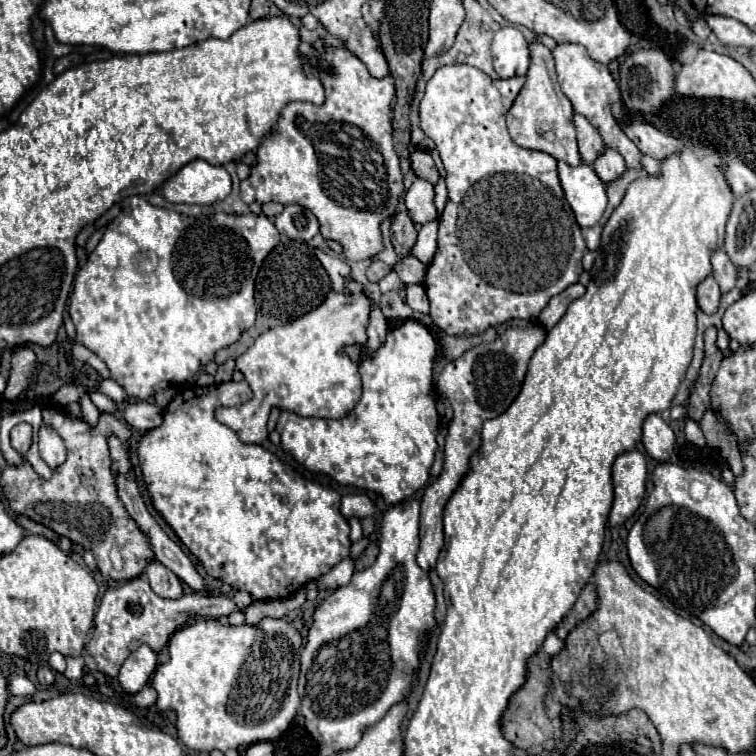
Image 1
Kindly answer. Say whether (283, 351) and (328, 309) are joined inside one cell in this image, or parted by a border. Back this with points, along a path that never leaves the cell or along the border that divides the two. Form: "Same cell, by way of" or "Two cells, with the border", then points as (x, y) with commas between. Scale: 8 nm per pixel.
Same cell, by way of (288, 339)

